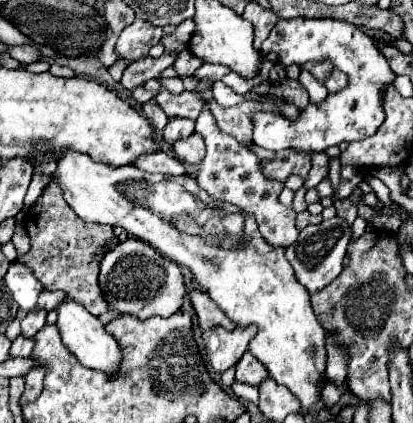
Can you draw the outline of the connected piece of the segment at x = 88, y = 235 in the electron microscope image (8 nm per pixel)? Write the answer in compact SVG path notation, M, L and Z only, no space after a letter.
M49 185L43 189L37 203L27 211L25 229L31 239L31 249L23 257L19 257L19 261L33 271L43 287L49 291L63 289L71 299L81 303L95 317L105 313L109 307L97 287L97 263L101 261L101 257L97 261L91 261L91 257L95 253L105 253L103 247L113 247L117 243L113 227L81 221L65 203L63 191L57 185Z

